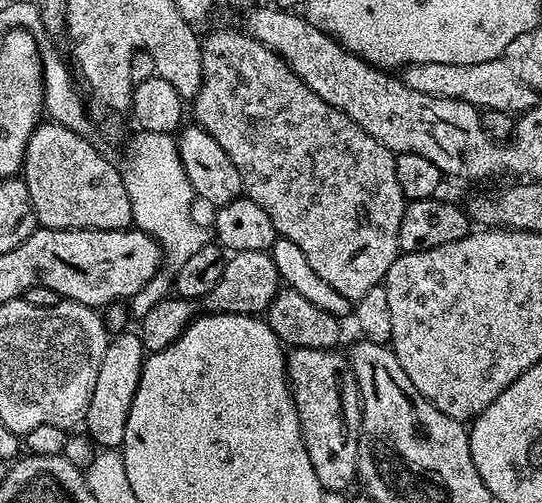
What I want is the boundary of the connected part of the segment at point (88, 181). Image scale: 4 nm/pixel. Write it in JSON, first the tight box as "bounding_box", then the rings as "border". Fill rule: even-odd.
{"bounding_box":[20,120,133,230],"border":[[[49,120],[38,123],[28,140],[20,174],[28,188],[39,227],[48,230],[124,230],[133,223],[132,204],[124,188],[122,171],[117,165],[113,166],[98,148],[84,136],[76,136],[76,132],[60,124]]]}

